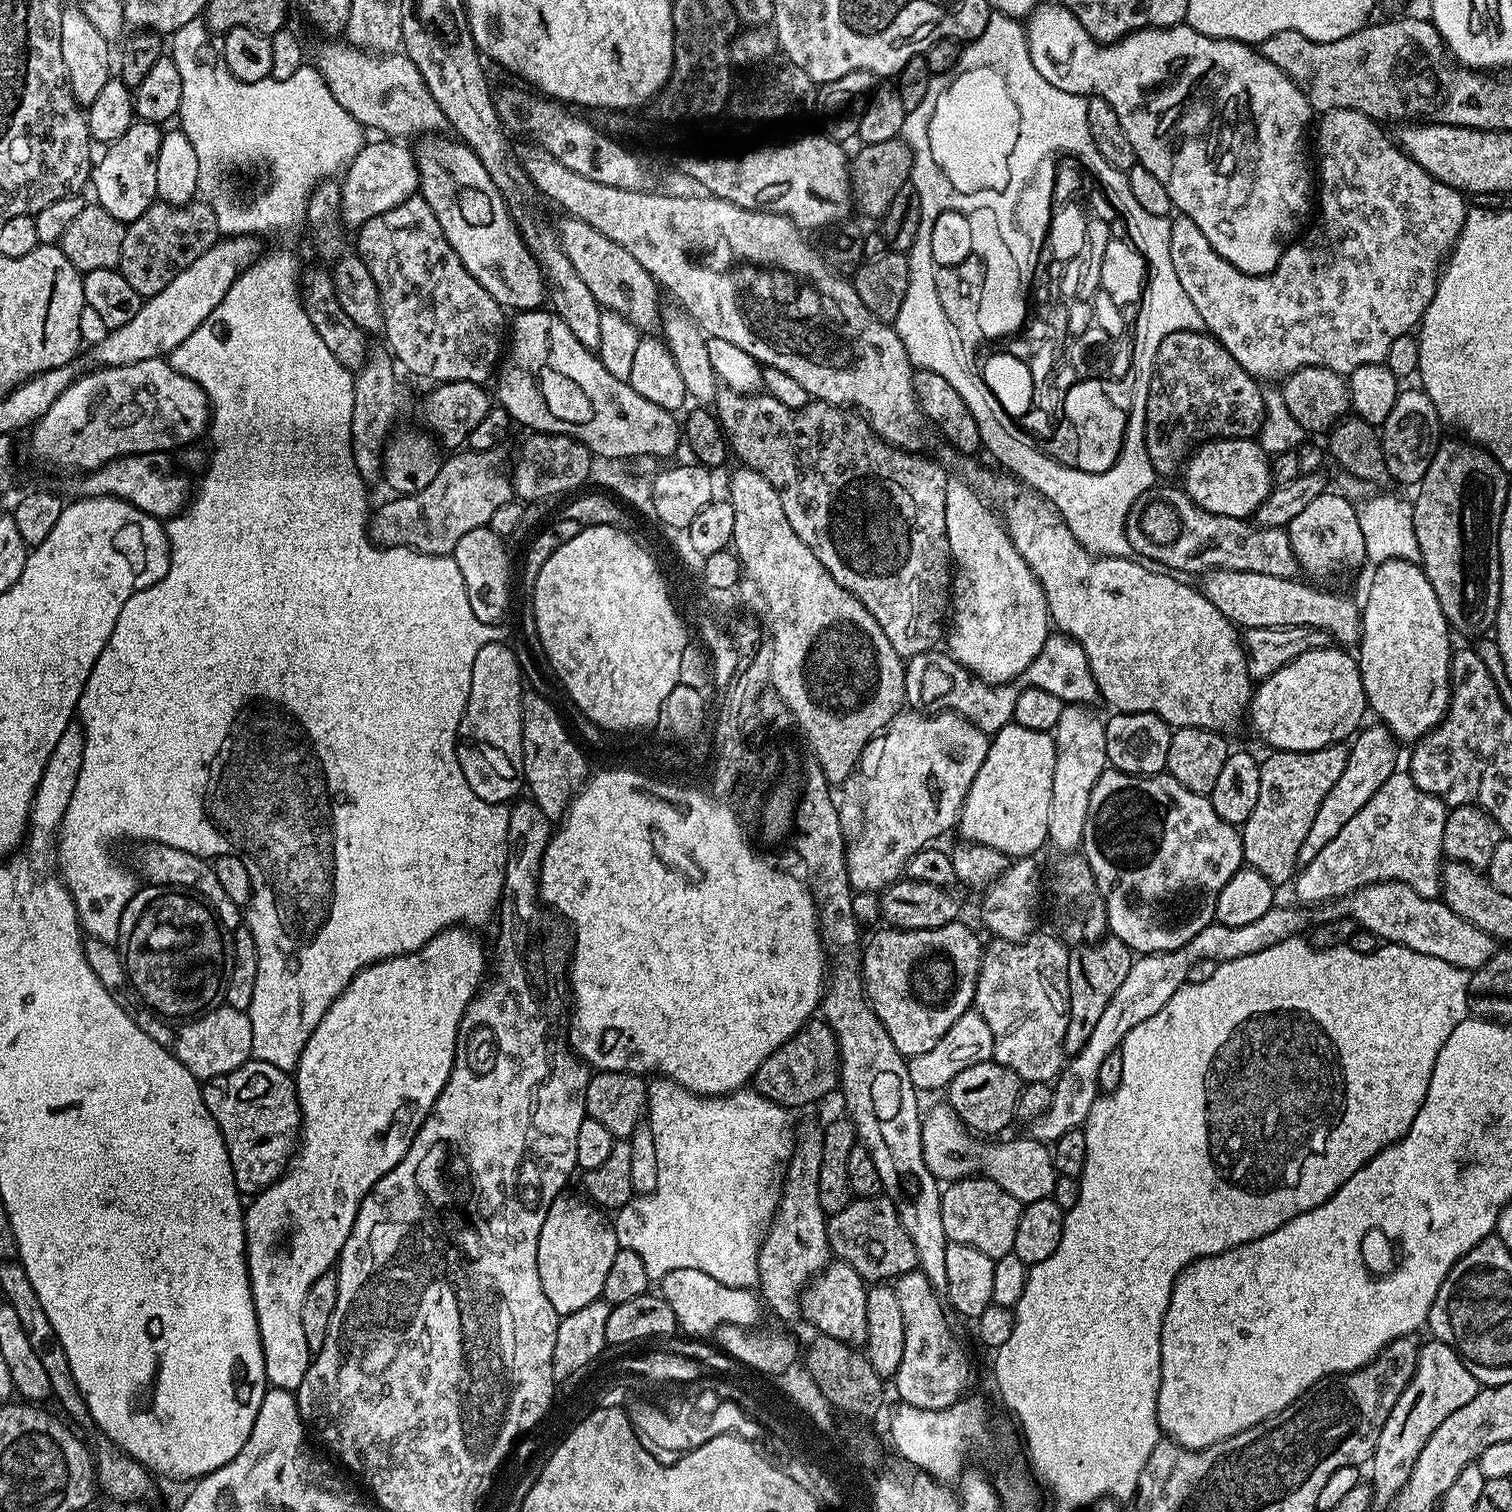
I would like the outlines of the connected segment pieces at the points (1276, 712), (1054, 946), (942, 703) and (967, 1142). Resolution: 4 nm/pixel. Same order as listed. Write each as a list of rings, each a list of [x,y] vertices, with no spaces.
[[[1339,646],[1298,654],[1294,662],[1259,681],[1248,716],[1252,728],[1278,752],[1313,752],[1355,737],[1369,711],[1357,657]]]
[[[1037,931],[1035,934],[1028,935],[1023,940],[1012,943],[1008,940],[1001,940],[997,938],[989,939],[989,944],[987,941],[986,947],[983,949],[982,955],[980,957],[980,973],[978,974],[978,982],[976,983],[976,997],[974,999],[975,1011],[982,1014],[982,1018],[986,1018],[986,1026],[990,1026],[990,1034],[994,1034],[994,1050],[992,1051],[992,1059],[996,1063],[1006,1066],[1010,1070],[1014,1070],[1014,1074],[1019,1076],[1021,1081],[1033,1084],[1034,1082],[1042,1082],[1043,1084],[1055,1081],[1056,1077],[1060,1074],[1060,1069],[1064,1067],[1066,1063],[1066,1053],[1064,1050],[1064,1035],[1066,1034],[1066,1026],[1068,1025],[1068,1019],[1070,1018],[1070,990],[1068,989],[1068,953],[1070,951],[1069,945],[1065,944],[1063,940],[1060,939],[1059,935],[1051,934],[1052,936],[1047,936],[1046,933]]]
[[[944,650],[923,652],[911,657],[904,670],[904,698],[913,712],[953,712],[966,718],[978,730],[995,734],[1012,720],[1020,688],[1015,683],[987,684],[953,660]]]
[[[940,1102],[937,1108],[927,1109],[922,1120],[922,1154],[926,1166],[936,1175],[937,1181],[955,1182],[972,1178],[979,1174],[983,1179],[993,1180],[1006,1194],[1014,1194],[1021,1206],[1030,1202],[1038,1202],[1051,1197],[1056,1185],[1057,1171],[1052,1164],[1052,1154],[1049,1145],[1031,1138],[1025,1140],[1000,1140],[997,1144],[987,1144],[987,1139],[973,1134],[958,1118],[958,1114],[949,1108],[947,1103]]]

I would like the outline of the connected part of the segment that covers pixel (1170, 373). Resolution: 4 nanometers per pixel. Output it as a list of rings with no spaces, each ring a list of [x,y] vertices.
[[[1179,332],[1162,338],[1146,402],[1144,445],[1157,477],[1172,476],[1209,440],[1247,440],[1264,427],[1261,385],[1211,334]]]

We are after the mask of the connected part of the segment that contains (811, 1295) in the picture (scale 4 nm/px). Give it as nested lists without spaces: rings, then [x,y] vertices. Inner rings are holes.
[[[833,1259],[815,1277],[802,1300],[802,1316],[817,1329],[817,1333],[838,1338],[853,1346],[866,1345],[866,1294],[869,1285],[844,1260]]]

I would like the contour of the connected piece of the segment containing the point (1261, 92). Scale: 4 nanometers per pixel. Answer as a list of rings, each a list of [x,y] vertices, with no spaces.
[[[1055,2],[1037,3],[1032,15],[1027,17],[1026,31],[1034,70],[1038,70],[1038,74],[1042,74],[1042,78],[1046,78],[1050,86],[1058,86],[1058,90],[1066,90],[1066,94],[1078,94],[1085,98],[1100,96],[1110,102],[1110,106],[1114,106],[1114,114],[1118,114],[1118,122],[1122,122],[1122,130],[1126,130],[1126,138],[1130,138],[1130,146],[1134,146],[1136,163],[1146,166],[1146,170],[1150,170],[1150,174],[1154,174],[1154,178],[1158,178],[1158,182],[1166,186],[1166,194],[1170,194],[1173,209],[1179,215],[1190,218],[1190,222],[1194,222],[1194,226],[1198,226],[1198,230],[1206,234],[1206,242],[1210,242],[1210,246],[1214,246],[1214,250],[1218,250],[1218,254],[1222,254],[1222,258],[1226,258],[1230,266],[1247,276],[1267,276],[1276,269],[1282,254],[1305,231],[1314,212],[1314,176],[1313,173],[1312,176],[1308,173],[1308,164],[1304,161],[1304,131],[1307,130],[1308,123],[1309,128],[1313,123],[1314,109],[1306,102],[1302,90],[1298,90],[1298,86],[1294,86],[1290,78],[1286,78],[1286,74],[1278,70],[1278,66],[1261,56],[1253,45],[1198,34],[1198,30],[1194,30],[1186,22],[1176,24],[1173,28],[1140,28],[1115,44],[1099,44],[1093,36],[1086,34],[1086,28],[1082,26],[1082,22],[1078,22],[1078,18],[1074,18],[1070,10]]]

